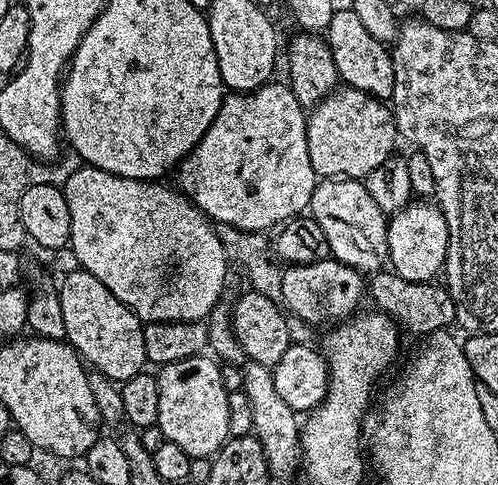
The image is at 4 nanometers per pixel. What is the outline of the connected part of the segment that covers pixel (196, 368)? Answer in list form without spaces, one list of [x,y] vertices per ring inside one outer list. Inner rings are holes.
[[[198,355],[179,359],[179,363],[167,363],[156,370],[159,395],[156,425],[163,431],[165,440],[175,443],[175,447],[183,447],[189,458],[212,458],[230,438],[227,427],[230,392],[223,387],[221,368],[212,356]]]

